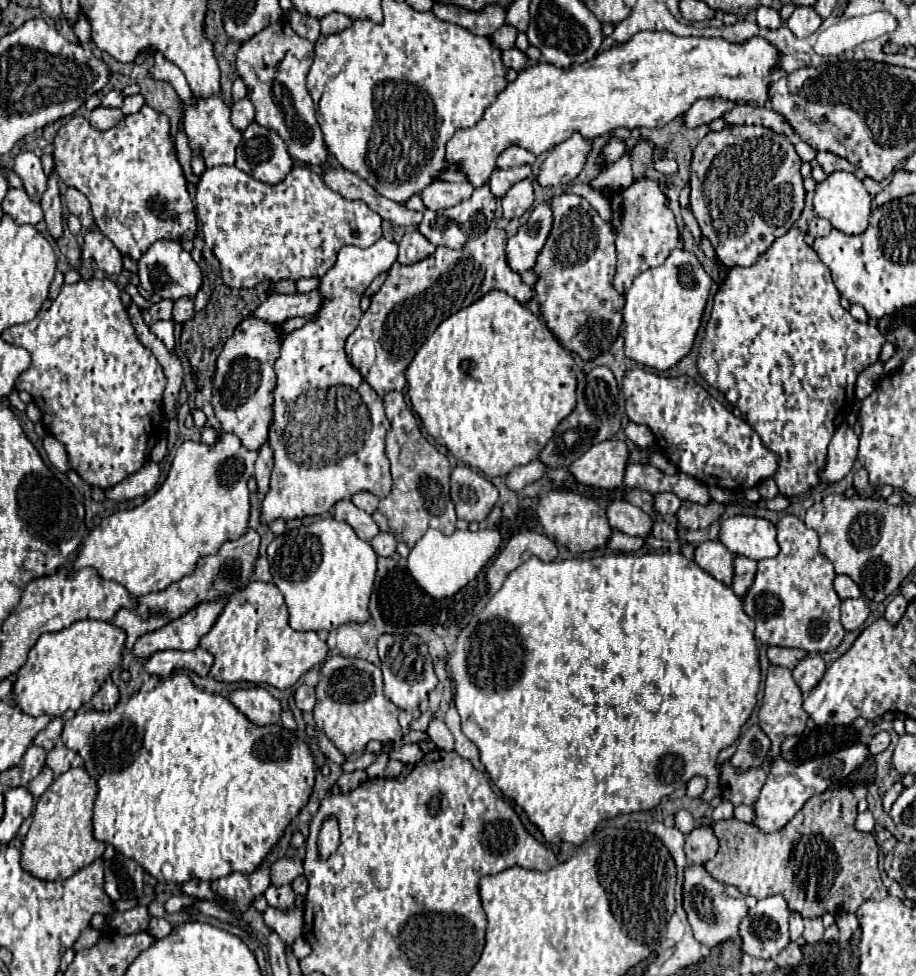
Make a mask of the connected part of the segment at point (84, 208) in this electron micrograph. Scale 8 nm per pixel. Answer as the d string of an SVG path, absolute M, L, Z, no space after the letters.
M67 188L65 192L65 202L71 214L75 214L85 228L93 228L93 214L91 214L91 204L85 194L81 194L77 188Z

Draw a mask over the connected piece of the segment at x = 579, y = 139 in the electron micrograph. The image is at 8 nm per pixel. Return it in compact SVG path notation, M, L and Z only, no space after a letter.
M573 134L569 140L551 148L549 156L541 164L537 182L541 186L565 186L569 184L585 164L585 158L591 150L591 142L581 134Z

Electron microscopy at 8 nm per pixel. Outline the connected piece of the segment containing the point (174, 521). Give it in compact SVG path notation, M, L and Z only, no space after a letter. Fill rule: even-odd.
M223 432L215 446L203 442L187 440L183 442L173 458L167 480L149 496L141 506L133 510L119 510L103 518L97 528L89 532L77 558L71 562L73 572L93 566L103 580L115 580L127 588L127 592L137 598L147 592L159 592L171 582L193 574L199 556L215 554L227 540L237 540L247 530L249 522L249 488L247 480L253 476L257 452L241 446L239 438Z

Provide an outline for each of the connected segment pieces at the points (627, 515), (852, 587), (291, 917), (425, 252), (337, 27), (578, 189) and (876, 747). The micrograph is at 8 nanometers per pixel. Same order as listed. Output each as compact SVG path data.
M615 500L607 506L607 518L613 530L619 530L627 536L647 536L651 532L653 520L641 508L629 504L627 500Z
M837 576L835 578L835 590L837 590L837 594L839 594L841 600L861 598L863 596L863 592L859 590L859 586L849 576Z
M269 906L263 913L263 918L265 918L265 924L283 938L285 948L289 952L293 940L299 938L303 932L303 912L297 908L279 910Z
M417 230L407 232L401 242L399 242L399 256L397 262L407 266L407 264L415 264L419 260L425 260L427 256L431 256L435 252L435 246Z
M329 14L329 16L321 18L321 34L323 34L323 36L327 36L327 34L337 34L337 32L349 28L351 22L353 22L353 20L347 18L347 16L343 16L343 14Z
M577 184L568 187L565 190L565 193L573 193L584 197L589 202L589 204L591 204L591 207L597 210L603 220L611 223L612 210L610 202L608 199L603 197L601 192L592 190L588 184Z
M879 732L879 734L875 734L875 736L871 738L871 742L869 742L869 752L871 752L871 754L879 754L879 752L883 752L887 746L889 746L889 734L887 734L887 732Z

